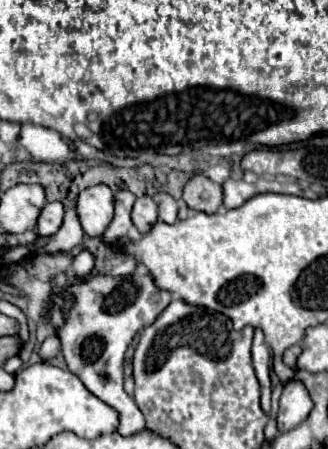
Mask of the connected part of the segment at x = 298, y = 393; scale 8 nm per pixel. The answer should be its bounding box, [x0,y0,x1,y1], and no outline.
[278,380,312,432]

